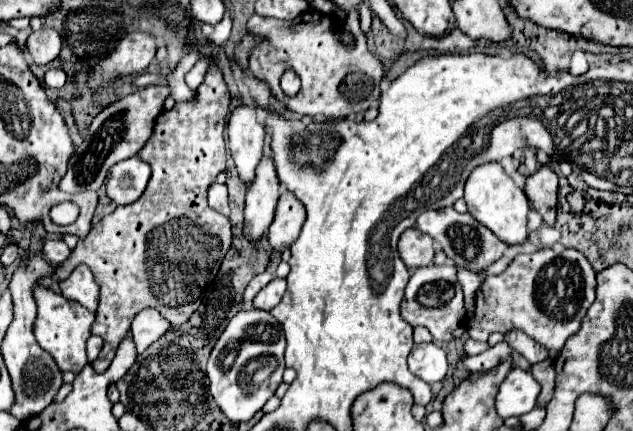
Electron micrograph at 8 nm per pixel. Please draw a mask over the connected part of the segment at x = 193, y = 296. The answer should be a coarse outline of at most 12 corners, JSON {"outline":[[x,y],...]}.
{"outline":[[222,70],[156,118],[144,194],[55,272],[100,284],[92,362],[140,310],[182,326],[230,248]]}

